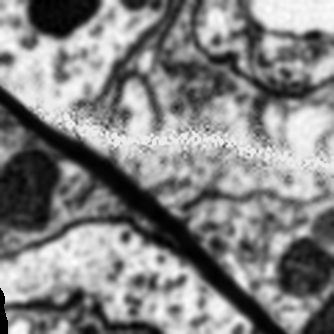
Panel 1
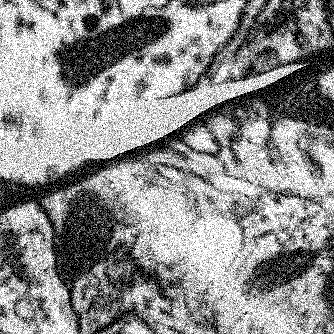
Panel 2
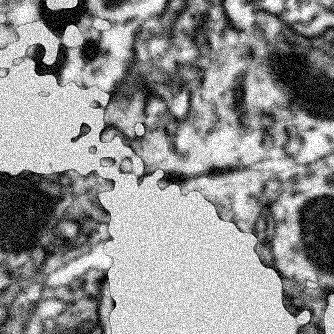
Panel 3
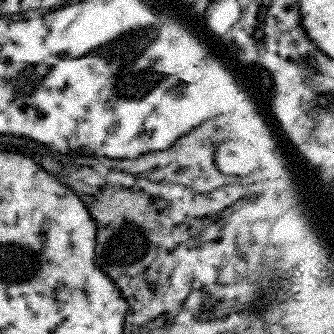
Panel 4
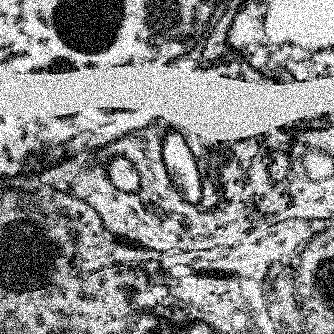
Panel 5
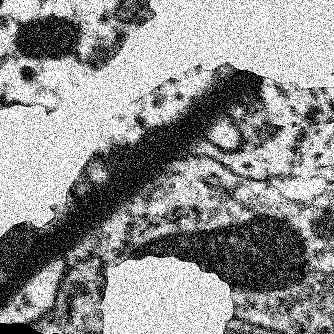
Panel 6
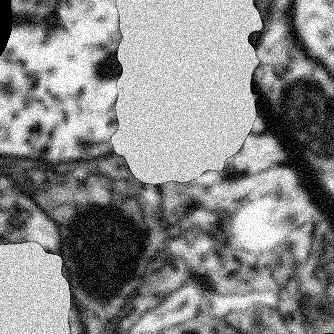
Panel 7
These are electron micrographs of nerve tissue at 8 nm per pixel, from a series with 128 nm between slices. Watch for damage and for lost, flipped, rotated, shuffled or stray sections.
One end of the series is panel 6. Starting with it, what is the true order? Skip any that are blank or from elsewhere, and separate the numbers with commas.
6, 4, 2, 7, 3, 5, 1

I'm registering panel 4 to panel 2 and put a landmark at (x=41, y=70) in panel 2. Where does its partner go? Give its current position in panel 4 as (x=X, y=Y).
(x=90, y=86)

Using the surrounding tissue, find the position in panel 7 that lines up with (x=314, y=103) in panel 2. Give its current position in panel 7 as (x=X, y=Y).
(x=331, y=131)

